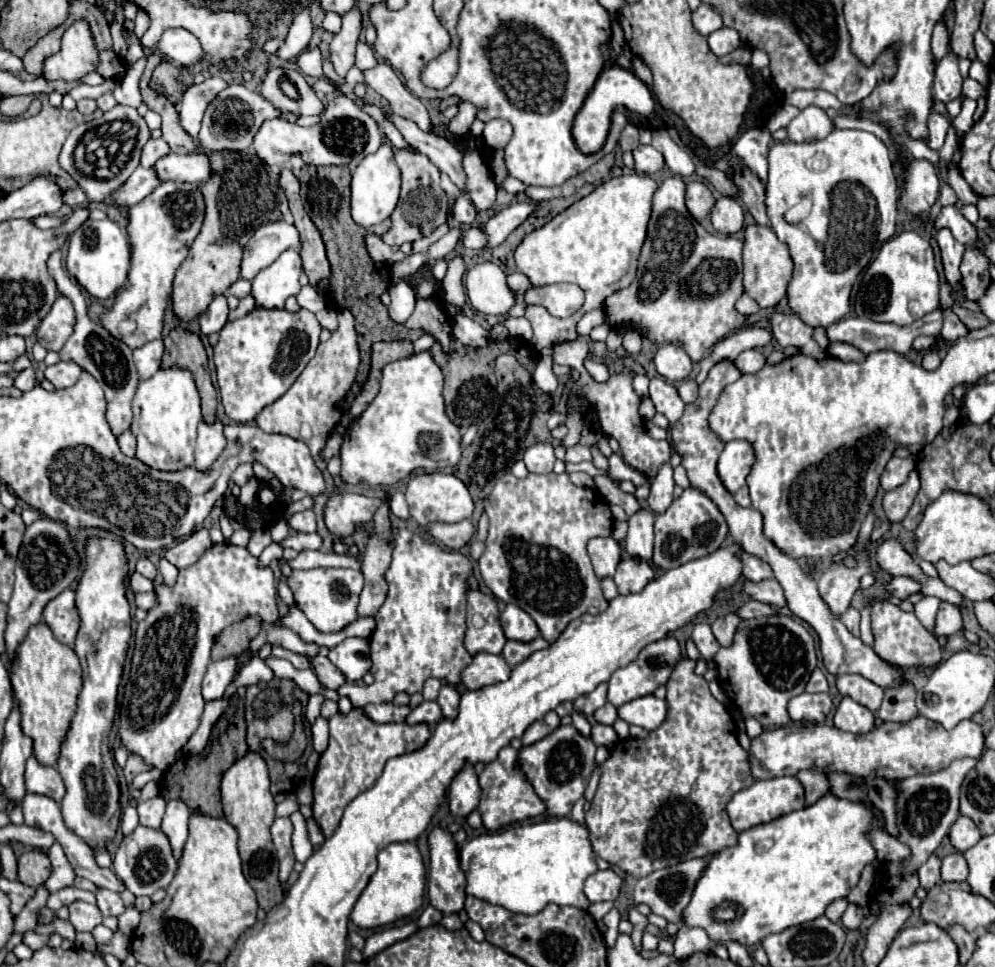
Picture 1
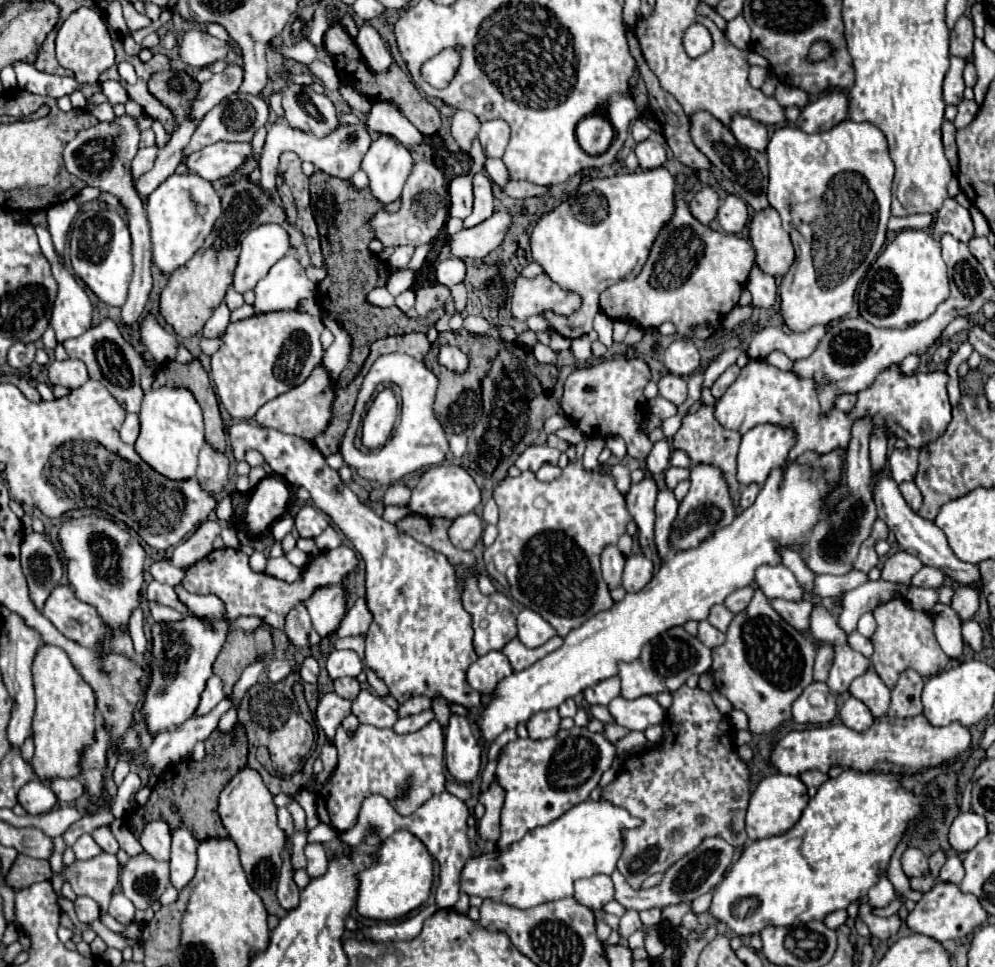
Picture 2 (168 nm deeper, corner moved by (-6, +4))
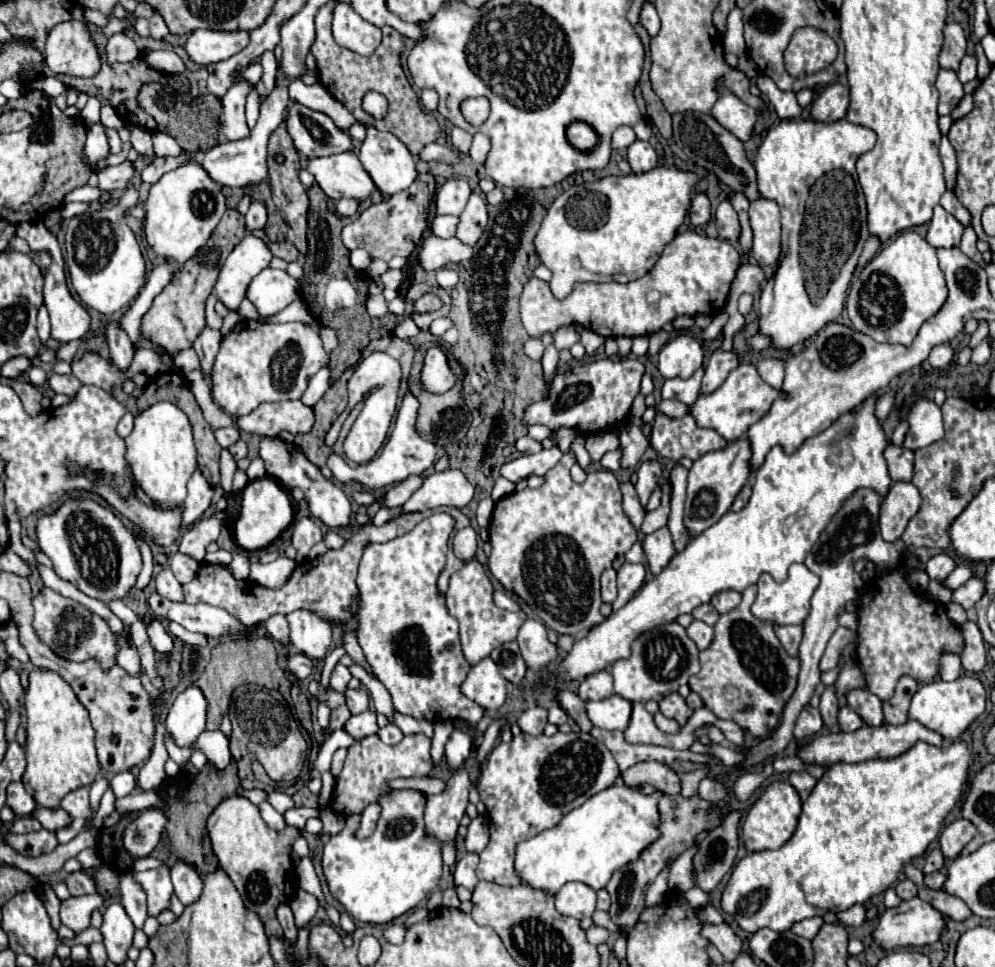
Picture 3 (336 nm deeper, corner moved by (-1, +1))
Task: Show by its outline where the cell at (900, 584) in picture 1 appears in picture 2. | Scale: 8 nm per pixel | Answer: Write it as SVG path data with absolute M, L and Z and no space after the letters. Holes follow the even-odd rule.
M924 566L910 582L910 586L918 586L918 588L938 588L944 582L944 574L936 568Z

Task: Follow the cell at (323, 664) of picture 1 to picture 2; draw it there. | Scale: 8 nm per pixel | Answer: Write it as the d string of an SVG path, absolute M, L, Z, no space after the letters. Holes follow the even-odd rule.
M344 676L344 678L334 680L334 690L336 690L336 694L340 694L342 698L354 700L354 698L358 696L358 692L360 692L360 684L358 684L356 678L348 678L348 676Z

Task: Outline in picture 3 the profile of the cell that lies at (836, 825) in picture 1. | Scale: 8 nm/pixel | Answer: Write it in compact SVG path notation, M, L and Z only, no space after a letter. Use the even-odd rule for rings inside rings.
M917 741L911 749L893 759L829 765L803 803L795 835L777 851L749 853L737 863L721 899L725 913L733 915L747 933L755 933L763 927L787 931L793 923L807 917L823 917L827 911L845 911L855 903L865 903L873 895L883 893L897 881L901 869L921 857L937 839L945 817L961 797L973 761L975 753L965 741L953 741L941 747Z

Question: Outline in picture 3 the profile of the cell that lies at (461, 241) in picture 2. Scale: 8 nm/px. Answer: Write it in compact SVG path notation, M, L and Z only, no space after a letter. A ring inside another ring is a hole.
M429 235L417 253L417 265L423 271L437 271L451 263L461 263L471 257L471 247L465 247L457 237L441 239L437 235Z

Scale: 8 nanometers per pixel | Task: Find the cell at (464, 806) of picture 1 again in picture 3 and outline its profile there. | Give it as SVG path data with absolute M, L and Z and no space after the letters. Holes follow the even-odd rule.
M453 729L453 733L447 739L447 745L445 745L447 765L451 769L463 767L465 759L471 755L471 745L473 745L473 741L461 729Z

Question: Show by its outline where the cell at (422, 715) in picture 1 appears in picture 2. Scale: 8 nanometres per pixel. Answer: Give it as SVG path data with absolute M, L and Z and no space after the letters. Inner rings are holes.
M424 710L420 714L414 714L414 716L406 716L406 718L400 718L396 724L394 724L394 730L398 734L410 734L410 732L416 732L420 730L422 726L426 726L428 722L432 722L436 716L434 716L434 710Z

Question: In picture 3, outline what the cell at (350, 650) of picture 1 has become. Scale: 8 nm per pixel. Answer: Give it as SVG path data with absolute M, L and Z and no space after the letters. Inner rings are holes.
M337 663L337 667L333 669L333 675L331 675L331 683L329 683L329 687L331 687L333 691L345 693L349 679L351 679L351 673L349 673L349 669L347 669L345 665Z

